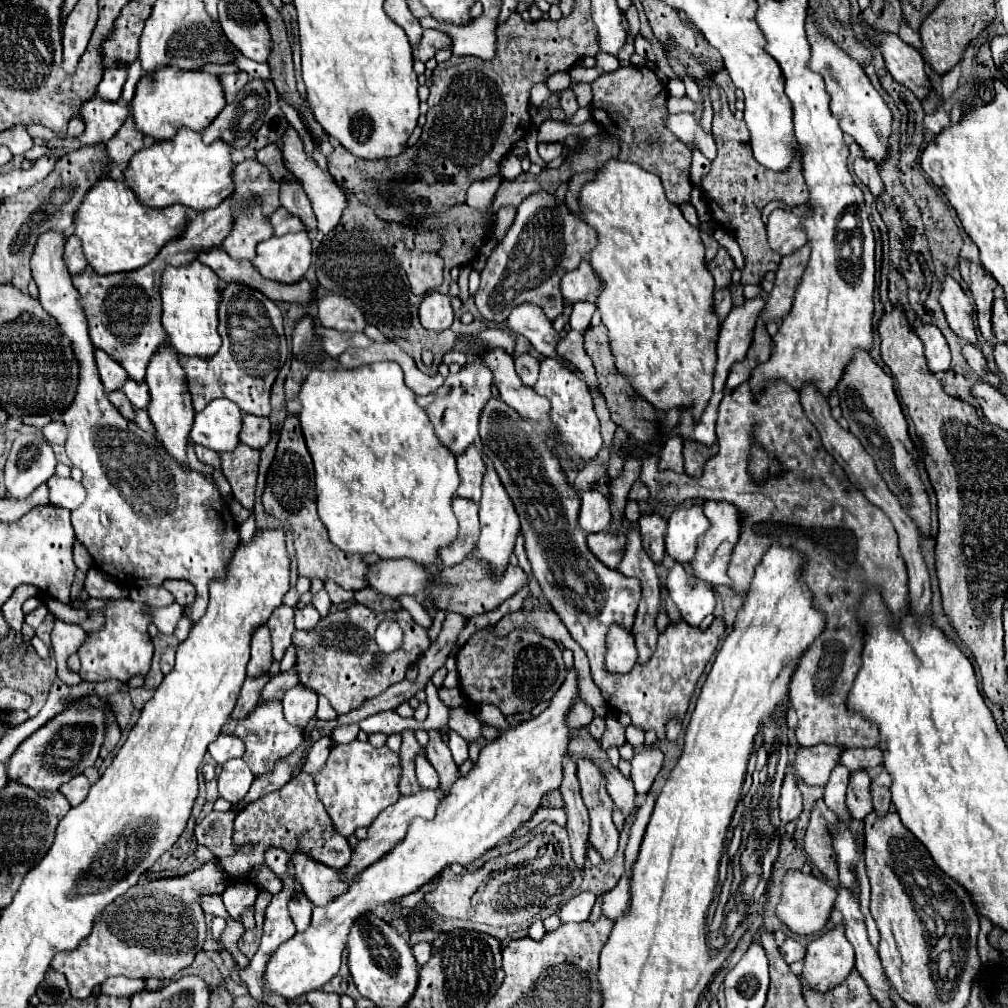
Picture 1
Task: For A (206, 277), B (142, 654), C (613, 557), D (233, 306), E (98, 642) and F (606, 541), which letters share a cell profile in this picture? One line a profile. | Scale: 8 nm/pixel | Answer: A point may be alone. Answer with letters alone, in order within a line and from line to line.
A
B E
C F
D

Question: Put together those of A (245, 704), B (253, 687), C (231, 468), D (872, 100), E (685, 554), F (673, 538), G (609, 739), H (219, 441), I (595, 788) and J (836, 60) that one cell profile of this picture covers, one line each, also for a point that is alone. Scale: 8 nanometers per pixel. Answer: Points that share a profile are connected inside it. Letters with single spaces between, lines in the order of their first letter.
A B
C
D J
E F
G
H
I

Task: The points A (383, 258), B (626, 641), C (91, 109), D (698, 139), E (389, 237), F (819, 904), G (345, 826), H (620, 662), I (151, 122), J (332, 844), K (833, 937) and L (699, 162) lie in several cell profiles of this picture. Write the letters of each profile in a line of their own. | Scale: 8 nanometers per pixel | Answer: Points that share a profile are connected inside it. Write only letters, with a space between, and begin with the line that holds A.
A E
B H
C
D
F
G
I
J
K
L

